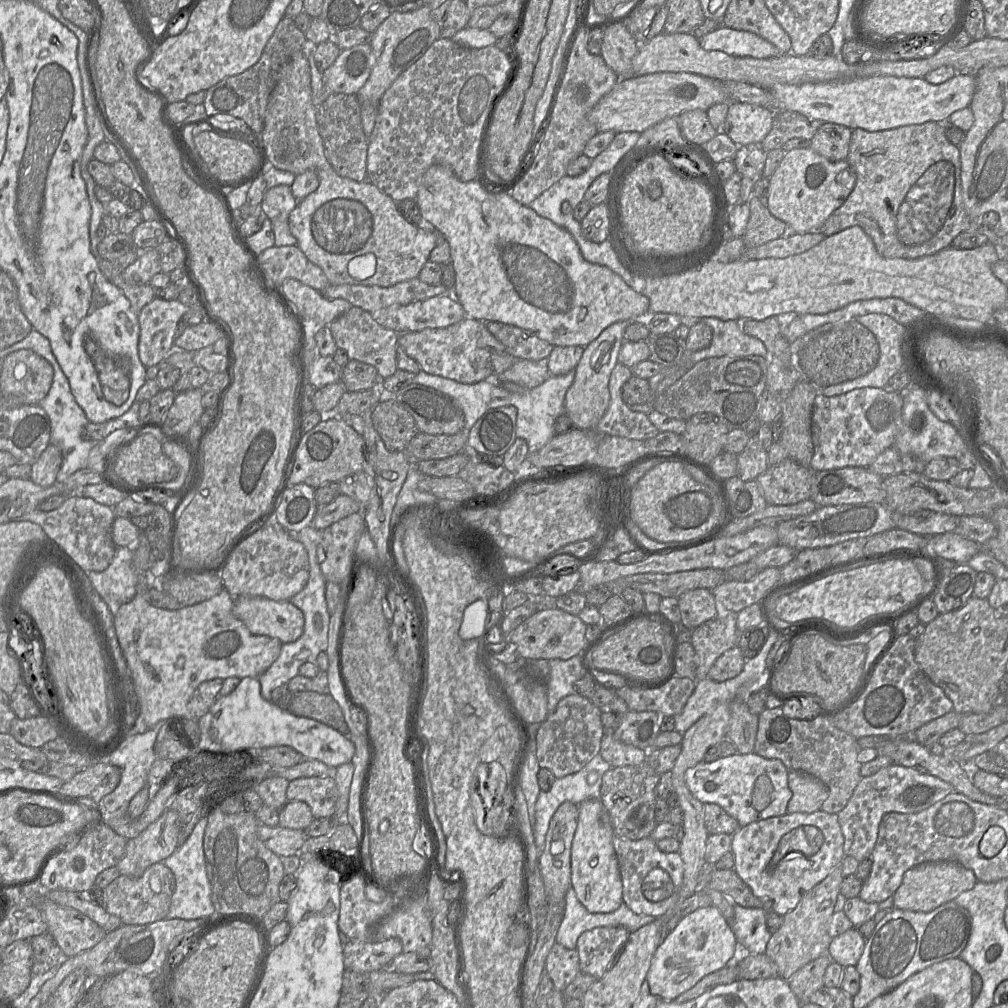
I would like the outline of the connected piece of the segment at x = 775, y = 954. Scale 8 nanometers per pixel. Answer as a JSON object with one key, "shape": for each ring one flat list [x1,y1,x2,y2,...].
{"shape":[[838,864,823,881,803,897,794,910,783,916,782,925,772,933,765,954,777,965,779,977,788,981,801,967,828,954,832,941,828,931,829,921,835,912,835,903,843,878,841,864]]}

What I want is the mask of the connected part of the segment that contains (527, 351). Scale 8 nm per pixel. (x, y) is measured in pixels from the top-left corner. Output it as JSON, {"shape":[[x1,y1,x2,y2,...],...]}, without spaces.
{"shape":[[484,322,487,329,505,346,506,351,522,360,538,361,548,358,553,345,531,331,502,322]]}

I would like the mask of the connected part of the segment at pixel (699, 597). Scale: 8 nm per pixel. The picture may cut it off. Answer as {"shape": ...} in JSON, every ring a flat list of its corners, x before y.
{"shape":[[698,588,678,597,681,622,689,630,718,615,716,602,711,590]]}

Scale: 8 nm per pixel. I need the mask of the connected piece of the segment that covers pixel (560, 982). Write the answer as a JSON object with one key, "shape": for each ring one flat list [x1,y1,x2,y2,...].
{"shape":[[559,943,551,948,545,964,545,973,561,992,579,975,580,963,576,949,568,949]]}

